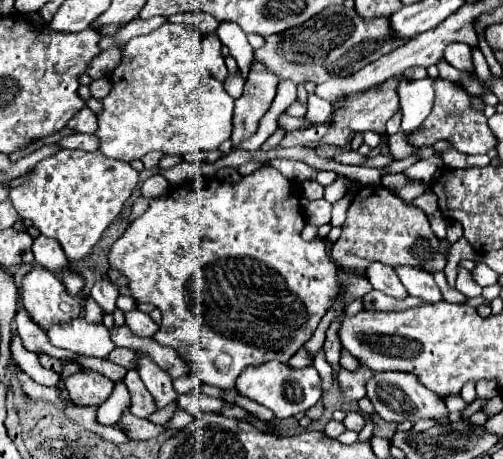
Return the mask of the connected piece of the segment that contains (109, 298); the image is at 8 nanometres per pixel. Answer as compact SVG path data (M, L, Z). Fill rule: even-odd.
M101 280L101 282L97 282L93 288L91 288L91 296L97 300L97 304L101 306L101 310L103 310L103 314L113 314L115 312L115 300L117 300L117 296L119 296L119 292L117 292L117 288L113 286L113 284L109 284L109 282L105 282L105 280Z

